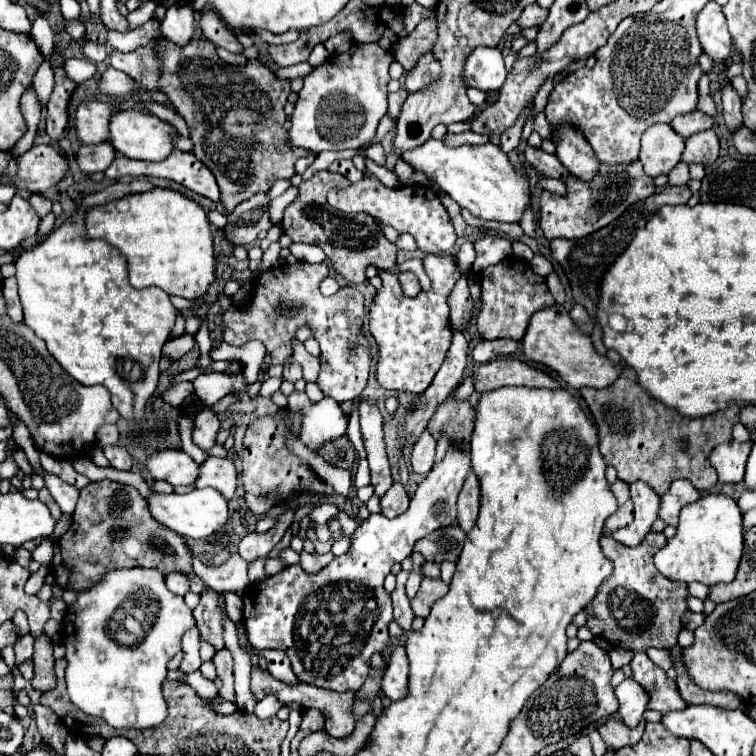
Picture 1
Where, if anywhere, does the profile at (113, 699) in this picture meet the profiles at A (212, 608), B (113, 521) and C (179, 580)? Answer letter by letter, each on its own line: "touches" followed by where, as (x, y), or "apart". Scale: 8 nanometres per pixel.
A: touches (193, 616)
B: touches (120, 568)
C: touches (169, 589)

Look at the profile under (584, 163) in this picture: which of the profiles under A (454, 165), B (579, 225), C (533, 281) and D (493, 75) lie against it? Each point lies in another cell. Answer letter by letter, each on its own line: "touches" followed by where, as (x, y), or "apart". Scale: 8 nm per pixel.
A: apart
B: touches (581, 177)
C: apart
D: apart

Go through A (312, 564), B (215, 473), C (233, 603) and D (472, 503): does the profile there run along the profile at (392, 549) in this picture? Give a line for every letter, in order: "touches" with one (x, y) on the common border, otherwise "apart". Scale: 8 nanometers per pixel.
A: touches (318, 570)
B: apart
C: touches (242, 609)
D: touches (458, 495)

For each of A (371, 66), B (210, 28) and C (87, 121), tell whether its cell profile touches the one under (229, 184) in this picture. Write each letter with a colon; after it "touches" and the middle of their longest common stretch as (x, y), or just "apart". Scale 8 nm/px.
A: touches (287, 144)
B: touches (211, 42)
C: apart

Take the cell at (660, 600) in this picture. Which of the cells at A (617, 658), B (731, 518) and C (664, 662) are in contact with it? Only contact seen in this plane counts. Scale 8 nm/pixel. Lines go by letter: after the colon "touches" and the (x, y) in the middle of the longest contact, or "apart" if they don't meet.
A: touches (623, 648)
B: touches (658, 569)
C: touches (657, 647)

